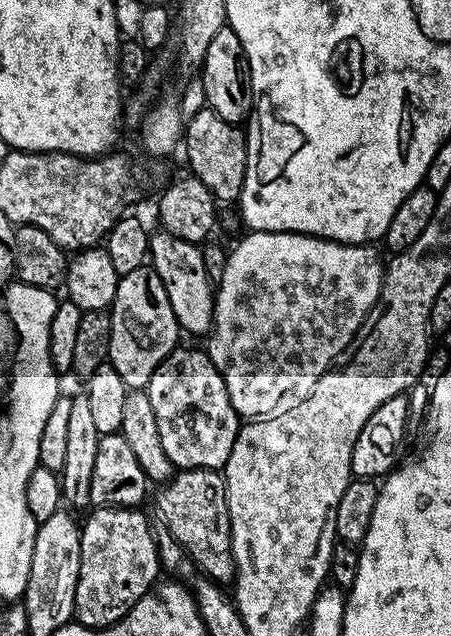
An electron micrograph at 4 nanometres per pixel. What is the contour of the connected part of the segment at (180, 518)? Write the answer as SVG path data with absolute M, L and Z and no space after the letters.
M177 470L156 495L156 511L167 534L173 535L185 556L201 576L217 585L228 585L236 578L230 509L226 501L226 485L219 470Z

